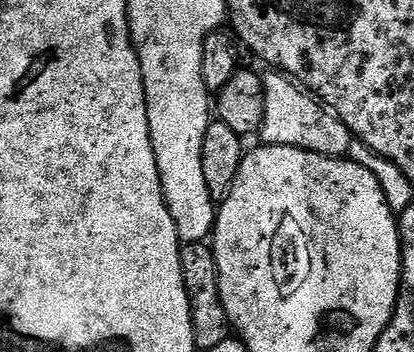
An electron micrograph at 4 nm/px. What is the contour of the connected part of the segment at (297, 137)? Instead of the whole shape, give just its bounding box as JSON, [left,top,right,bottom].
[258,69,354,156]

